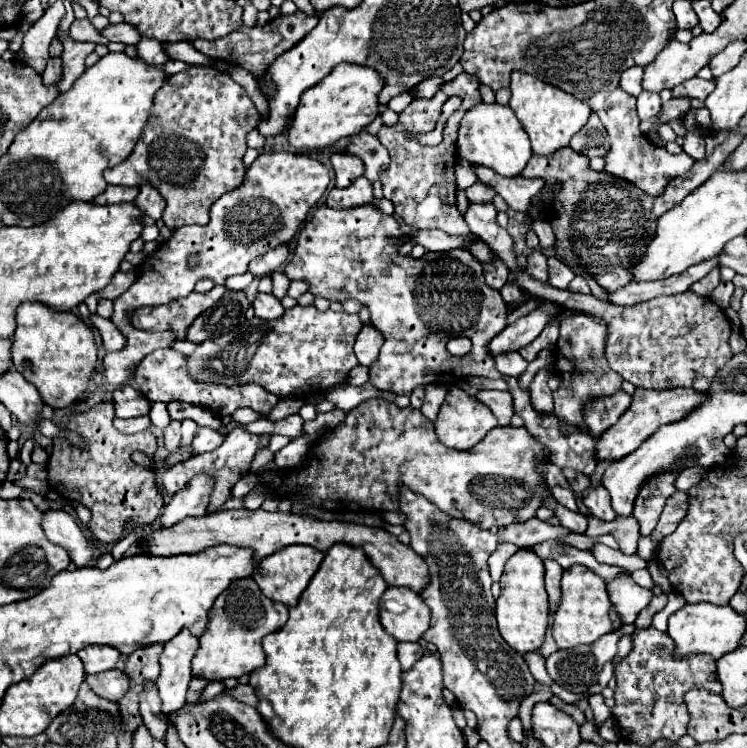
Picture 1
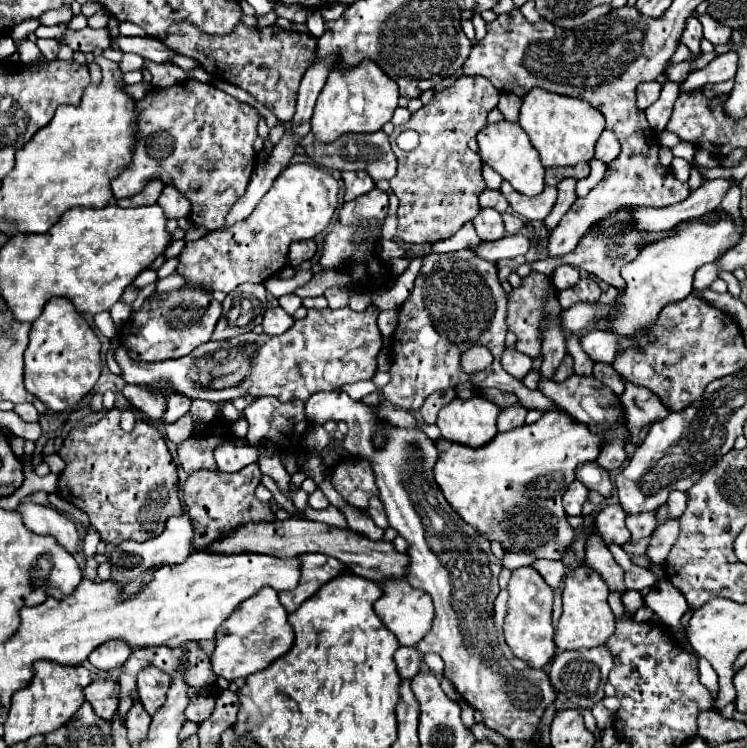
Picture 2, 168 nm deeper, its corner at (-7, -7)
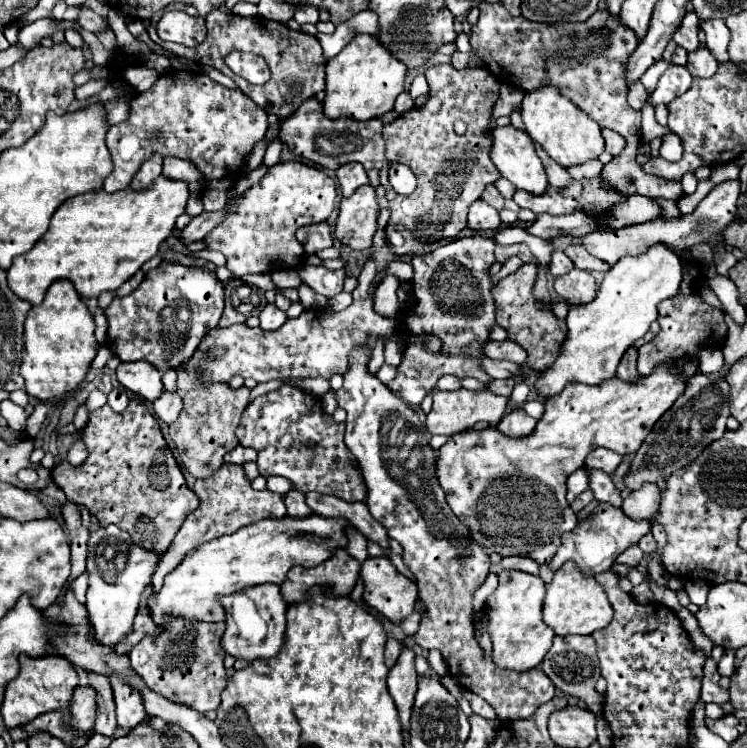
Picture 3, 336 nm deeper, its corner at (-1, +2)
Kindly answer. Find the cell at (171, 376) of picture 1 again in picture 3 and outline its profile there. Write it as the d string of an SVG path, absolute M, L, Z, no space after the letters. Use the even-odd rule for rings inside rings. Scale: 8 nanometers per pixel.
M284 385L278 391L266 393L258 399L254 399L242 413L240 425L236 429L236 435L240 439L240 445L252 447L258 451L258 469L260 475L282 475L294 483L296 489L302 493L318 491L336 495L344 501L364 501L366 499L366 485L362 479L362 473L354 467L354 457L344 445L344 423L336 423L332 417L324 415L320 397L314 397L310 393L304 393L298 387Z

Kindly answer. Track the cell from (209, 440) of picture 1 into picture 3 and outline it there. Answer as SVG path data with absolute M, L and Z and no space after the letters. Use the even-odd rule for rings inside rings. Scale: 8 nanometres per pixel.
M238 445L230 453L226 453L224 461L226 463L238 463L238 465L242 465L242 463L248 463L248 461L256 461L256 453L254 453L254 449Z

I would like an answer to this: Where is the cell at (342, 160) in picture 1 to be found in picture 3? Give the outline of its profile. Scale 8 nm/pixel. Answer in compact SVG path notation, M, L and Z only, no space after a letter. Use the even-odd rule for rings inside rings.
M346 163L346 165L342 165L336 171L336 177L338 177L338 183L340 183L340 189L342 189L344 197L350 197L358 187L368 183L368 175L366 175L364 167L358 165L358 163Z

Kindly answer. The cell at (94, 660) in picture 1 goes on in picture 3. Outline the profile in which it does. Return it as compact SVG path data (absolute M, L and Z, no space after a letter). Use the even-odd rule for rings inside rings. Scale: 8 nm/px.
M116 525L98 527L88 539L88 565L90 581L86 593L86 609L94 627L94 639L100 645L116 647L128 633L132 633L132 621L138 611L142 591L152 583L154 569L162 557L154 551L134 545L132 537Z

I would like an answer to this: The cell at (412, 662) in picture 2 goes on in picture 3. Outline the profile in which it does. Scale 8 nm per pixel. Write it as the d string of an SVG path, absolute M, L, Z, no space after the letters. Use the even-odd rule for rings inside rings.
M388 639L388 641L386 641L384 655L386 655L386 665L388 665L388 667L392 667L392 665L398 661L402 649L404 649L402 641L398 641L398 639Z

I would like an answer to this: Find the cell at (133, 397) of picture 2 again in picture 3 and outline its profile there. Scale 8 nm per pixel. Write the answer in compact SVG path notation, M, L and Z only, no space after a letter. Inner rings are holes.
M146 361L122 363L116 369L116 375L118 375L118 381L122 387L126 387L128 391L136 393L138 397L142 397L150 403L154 403L164 391L158 369Z

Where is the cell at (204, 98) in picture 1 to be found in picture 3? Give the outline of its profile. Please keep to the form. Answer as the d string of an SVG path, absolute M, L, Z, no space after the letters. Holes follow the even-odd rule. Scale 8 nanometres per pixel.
M166 71L148 91L132 97L128 119L112 125L106 133L114 171L106 177L104 191L126 189L140 165L152 155L182 157L192 161L206 179L206 191L202 193L204 211L218 211L226 205L234 181L227 175L241 173L246 155L268 131L266 119L266 111L240 89L230 91L204 73Z

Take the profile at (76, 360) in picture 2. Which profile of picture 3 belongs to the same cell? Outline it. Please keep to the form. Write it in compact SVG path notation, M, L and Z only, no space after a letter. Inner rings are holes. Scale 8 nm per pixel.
M66 279L54 281L50 285L50 289L46 291L44 301L30 309L26 323L24 323L24 349L26 349L26 355L20 365L20 375L26 381L28 395L48 401L52 397L60 397L64 393L74 391L84 381L84 377L90 369L90 363L96 357L98 343L94 339L94 319L86 307L86 303L76 293L74 285L70 285L70 281L66 281Z

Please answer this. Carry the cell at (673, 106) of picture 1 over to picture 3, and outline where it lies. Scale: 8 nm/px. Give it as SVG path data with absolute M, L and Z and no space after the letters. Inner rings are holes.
M710 19L710 21L700 21L700 27L706 33L706 47L714 53L714 57L720 63L728 61L726 47L730 41L730 29L726 27L726 23L722 19Z

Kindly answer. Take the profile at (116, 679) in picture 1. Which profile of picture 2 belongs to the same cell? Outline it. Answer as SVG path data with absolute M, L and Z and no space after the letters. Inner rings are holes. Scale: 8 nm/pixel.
M96 680L84 690L84 696L92 704L96 716L110 720L120 702L120 686L110 680Z

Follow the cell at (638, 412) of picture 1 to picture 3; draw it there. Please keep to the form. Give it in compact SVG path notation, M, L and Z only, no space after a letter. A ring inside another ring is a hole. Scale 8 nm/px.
M632 347L622 355L622 361L620 361L618 371L616 371L618 379L628 381L628 383L634 383L634 381L640 379L638 371L636 371L636 355L638 355L638 351L632 349Z

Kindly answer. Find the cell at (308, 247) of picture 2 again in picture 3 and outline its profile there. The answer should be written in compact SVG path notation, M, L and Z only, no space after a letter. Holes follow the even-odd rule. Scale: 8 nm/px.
M316 223L316 225L300 227L296 231L296 239L300 241L300 245L304 247L304 251L308 255L332 245L332 235L330 235L328 223Z

